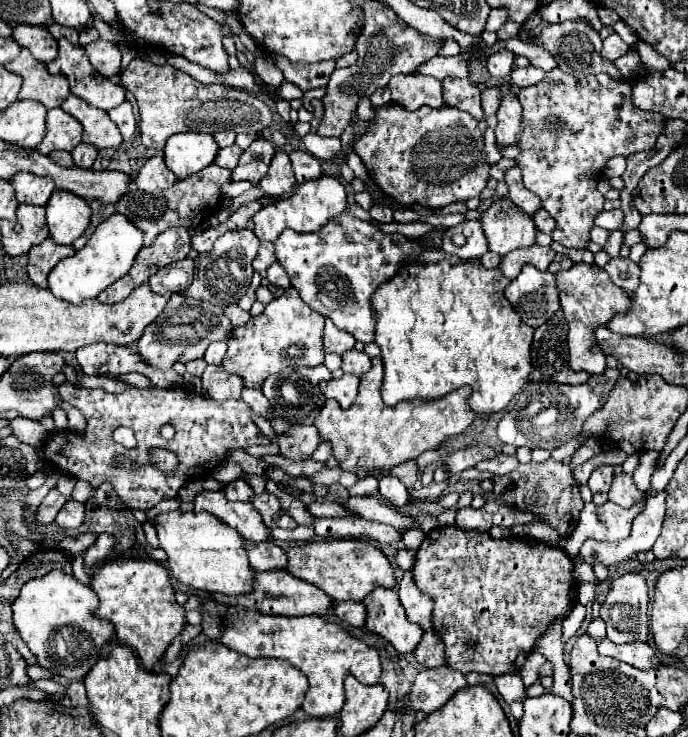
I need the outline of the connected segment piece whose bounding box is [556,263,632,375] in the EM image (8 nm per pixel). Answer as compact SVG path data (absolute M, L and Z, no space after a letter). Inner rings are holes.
M576 263L572 269L562 271L556 275L558 279L558 291L560 291L560 305L564 311L564 319L570 327L568 333L568 347L570 347L570 367L574 371L588 371L590 375L602 373L606 369L606 359L602 349L596 343L594 331L602 325L606 325L616 313L626 313L632 305L626 291L616 287L606 271L602 271L596 265Z

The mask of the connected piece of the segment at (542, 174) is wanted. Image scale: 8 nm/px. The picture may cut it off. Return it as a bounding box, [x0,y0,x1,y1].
[516,67,666,249]

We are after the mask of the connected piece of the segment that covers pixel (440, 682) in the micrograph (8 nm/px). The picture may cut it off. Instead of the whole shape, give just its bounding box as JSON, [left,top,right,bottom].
[410,665,466,713]

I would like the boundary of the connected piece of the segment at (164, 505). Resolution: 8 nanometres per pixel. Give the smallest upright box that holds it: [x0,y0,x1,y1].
[147,498,180,520]

